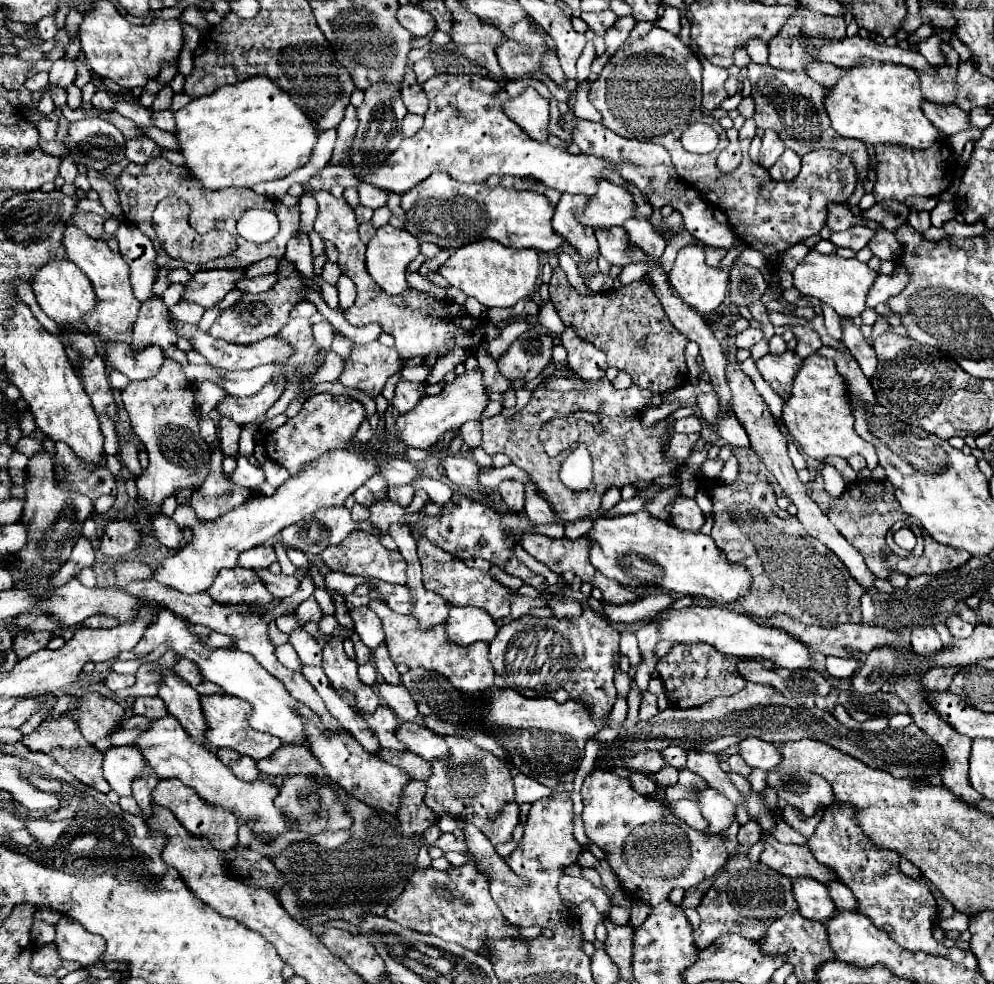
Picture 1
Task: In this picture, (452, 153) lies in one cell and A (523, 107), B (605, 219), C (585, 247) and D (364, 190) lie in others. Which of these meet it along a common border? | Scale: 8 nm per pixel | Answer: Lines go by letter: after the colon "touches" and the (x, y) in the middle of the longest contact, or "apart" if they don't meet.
A: touches (518, 124)
B: touches (595, 186)
C: touches (574, 193)
D: touches (375, 186)

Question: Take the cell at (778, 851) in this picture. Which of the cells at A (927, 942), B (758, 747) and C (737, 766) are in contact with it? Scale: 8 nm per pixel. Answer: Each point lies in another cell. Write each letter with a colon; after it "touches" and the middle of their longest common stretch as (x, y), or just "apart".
A: touches (820, 862)
B: apart
C: apart

